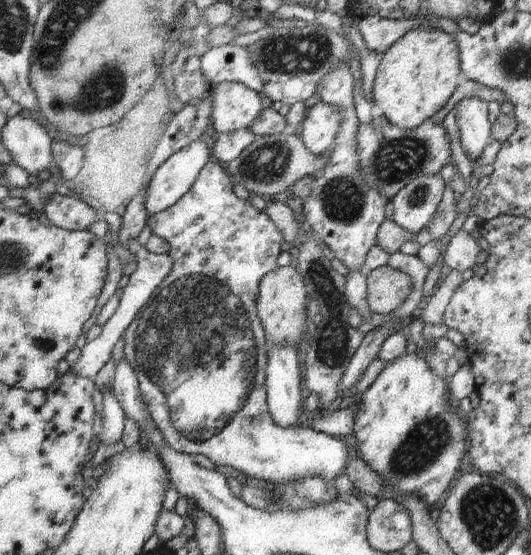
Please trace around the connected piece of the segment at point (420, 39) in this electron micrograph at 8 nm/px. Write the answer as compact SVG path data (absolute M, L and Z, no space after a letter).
M433 26L413 28L383 53L373 84L373 103L393 126L403 130L417 128L447 104L458 86L459 72L459 46L452 34Z

